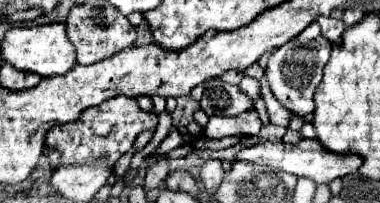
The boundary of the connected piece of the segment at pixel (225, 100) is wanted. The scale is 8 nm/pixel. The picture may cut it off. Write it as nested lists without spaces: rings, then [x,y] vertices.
[[[220,78],[208,80],[204,88],[204,96],[200,100],[200,108],[208,116],[236,116],[246,110],[252,110],[254,104],[248,100],[248,96],[238,88],[232,86]]]

